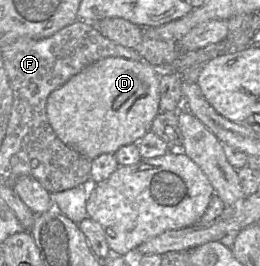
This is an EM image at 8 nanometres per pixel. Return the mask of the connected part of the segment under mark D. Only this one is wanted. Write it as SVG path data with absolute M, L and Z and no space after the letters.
M100 59L48 96L49 123L65 145L90 161L102 154L114 154L120 147L137 144L150 131L159 113L159 81L156 69L144 60Z

